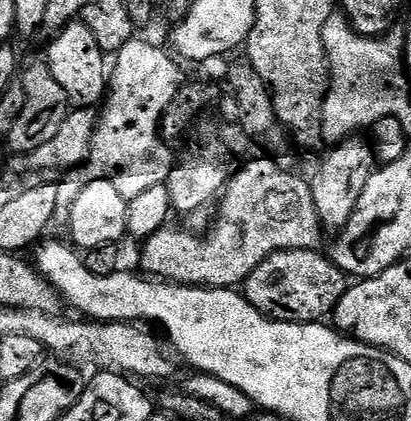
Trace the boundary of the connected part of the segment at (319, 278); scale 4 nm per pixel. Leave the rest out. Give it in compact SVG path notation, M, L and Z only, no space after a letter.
M285 249L279 253L268 255L268 259L264 259L264 263L260 263L260 267L256 267L256 271L252 271L252 275L244 283L244 296L260 312L276 321L318 323L333 314L334 308L346 294L347 288L347 274L343 273L325 252L312 249Z

